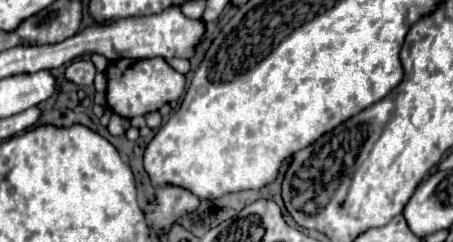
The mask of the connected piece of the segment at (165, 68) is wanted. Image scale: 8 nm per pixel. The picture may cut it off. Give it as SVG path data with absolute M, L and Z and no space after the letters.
M161 57L115 61L107 69L107 77L109 77L107 105L111 107L113 113L125 119L159 111L165 103L173 103L185 93L185 77L175 69L171 69Z

